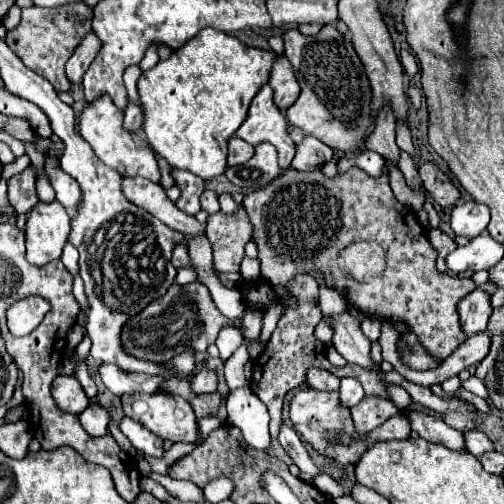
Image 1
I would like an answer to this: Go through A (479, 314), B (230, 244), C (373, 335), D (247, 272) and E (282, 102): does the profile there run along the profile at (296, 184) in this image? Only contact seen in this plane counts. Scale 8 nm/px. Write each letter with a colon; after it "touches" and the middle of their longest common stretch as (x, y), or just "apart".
A: touches (458, 314)
B: touches (248, 221)
C: touches (374, 317)
D: touches (259, 267)
E: apart

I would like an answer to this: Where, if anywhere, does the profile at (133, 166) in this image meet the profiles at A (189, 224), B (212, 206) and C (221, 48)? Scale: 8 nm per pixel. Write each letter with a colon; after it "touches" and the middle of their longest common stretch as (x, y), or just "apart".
A: touches (141, 177)
B: apart
C: touches (147, 142)

